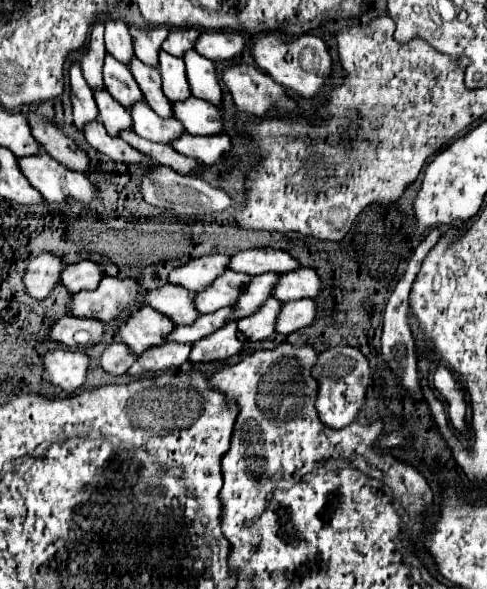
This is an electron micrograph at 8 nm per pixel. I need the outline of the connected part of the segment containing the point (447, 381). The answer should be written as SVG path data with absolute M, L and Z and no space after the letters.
M439 365L435 369L433 387L439 391L441 399L445 399L448 403L449 422L452 423L456 431L469 438L470 435L465 422L465 409L467 409L465 395L461 391L461 385L457 383L453 373L445 365Z

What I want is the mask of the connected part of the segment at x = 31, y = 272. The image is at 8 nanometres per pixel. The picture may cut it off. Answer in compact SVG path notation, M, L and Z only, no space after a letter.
M41 253L25 271L25 287L35 299L47 299L55 285L61 285L61 271L67 267L61 255Z

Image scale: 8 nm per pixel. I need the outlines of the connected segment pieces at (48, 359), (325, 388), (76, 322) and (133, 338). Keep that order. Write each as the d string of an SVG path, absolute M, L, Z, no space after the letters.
M55 349L43 357L45 373L43 377L63 391L79 389L89 375L91 359L83 351L69 351L69 349Z
M337 345L319 355L319 361L313 369L313 377L317 377L319 381L319 399L315 405L321 421L333 429L353 423L357 413L365 405L367 389L371 383L371 367L367 357L357 347Z
M65 315L51 327L51 339L69 349L87 349L99 343L103 335L105 327L99 319L73 319L73 315Z
M135 307L125 325L119 327L119 341L127 343L133 353L141 355L141 351L157 347L157 343L165 343L165 335L169 335L173 327L177 325L171 319L165 319L165 315L151 307Z

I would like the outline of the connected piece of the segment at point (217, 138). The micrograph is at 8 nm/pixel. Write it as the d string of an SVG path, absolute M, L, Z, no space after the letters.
M185 133L177 141L171 143L171 147L187 157L193 157L205 165L215 165L223 163L223 157L233 149L231 137L227 133L223 135L213 135L213 137L195 137Z

